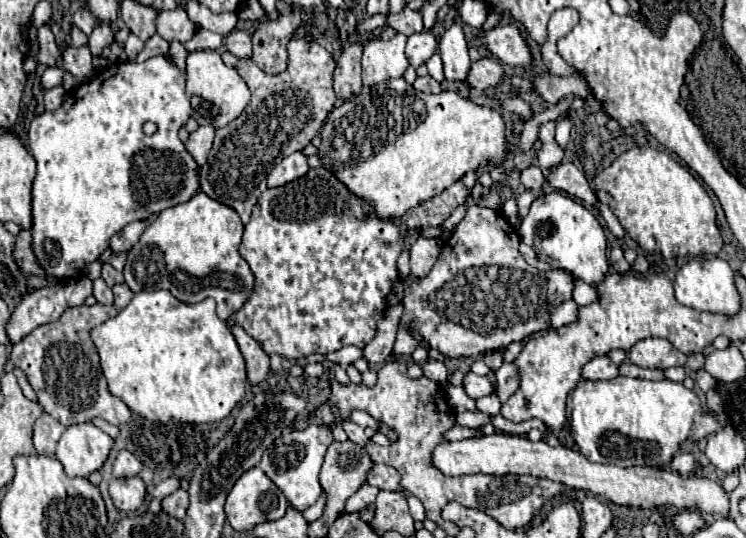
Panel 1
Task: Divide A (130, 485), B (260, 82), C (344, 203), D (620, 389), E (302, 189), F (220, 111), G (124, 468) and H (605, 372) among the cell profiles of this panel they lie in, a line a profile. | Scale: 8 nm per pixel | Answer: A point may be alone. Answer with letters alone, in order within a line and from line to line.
A
B
C E
D
F
G
H

